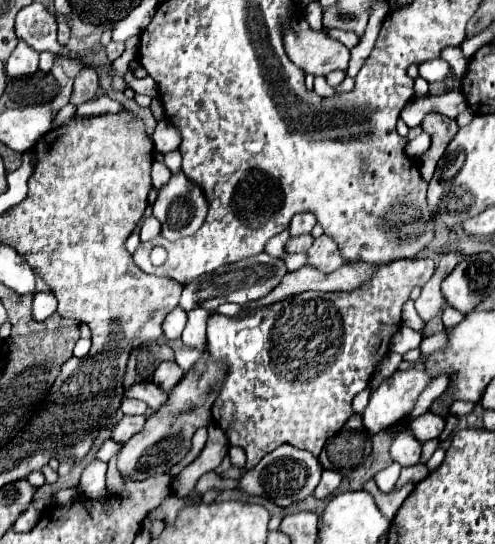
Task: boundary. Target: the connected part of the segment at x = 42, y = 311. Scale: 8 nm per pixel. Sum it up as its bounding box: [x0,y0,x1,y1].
[33,290,57,320]

